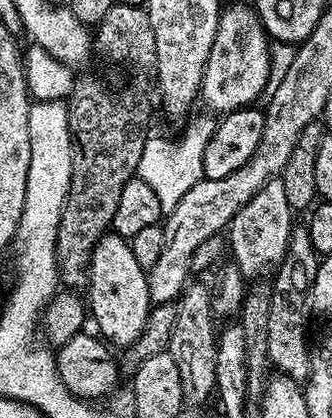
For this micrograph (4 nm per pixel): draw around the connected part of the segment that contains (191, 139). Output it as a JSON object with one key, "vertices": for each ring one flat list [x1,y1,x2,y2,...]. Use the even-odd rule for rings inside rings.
{"vertices":[[202,114,185,128,182,140,166,141,164,137,156,136,156,134,147,137,143,155,140,156,137,177,144,180,152,188,152,192,159,197,164,214,174,211,176,204,183,199,188,189,194,187,205,177,203,172,204,151,208,140,211,139,210,132,215,130,217,123,216,118]]}

